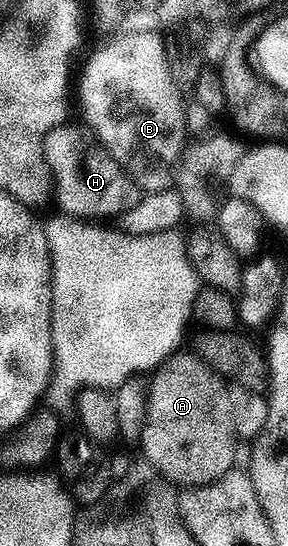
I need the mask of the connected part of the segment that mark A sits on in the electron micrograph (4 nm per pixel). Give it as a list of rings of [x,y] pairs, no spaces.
[[[175,351],[153,370],[148,381],[146,395],[146,422],[142,428],[140,444],[145,464],[151,465],[159,477],[178,487],[206,485],[218,477],[223,477],[234,468],[233,447],[236,440],[232,423],[230,390],[227,382],[219,377],[201,356],[193,352]]]

